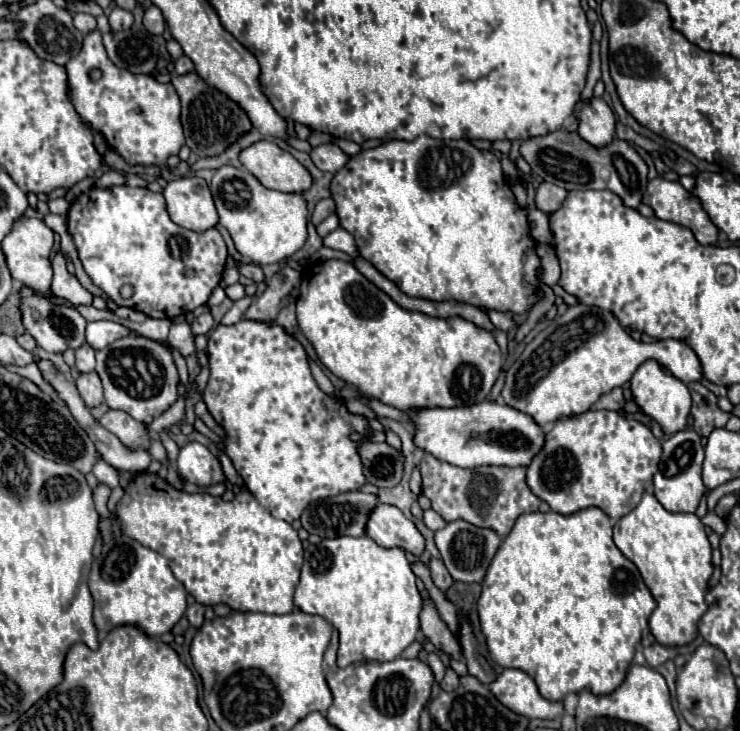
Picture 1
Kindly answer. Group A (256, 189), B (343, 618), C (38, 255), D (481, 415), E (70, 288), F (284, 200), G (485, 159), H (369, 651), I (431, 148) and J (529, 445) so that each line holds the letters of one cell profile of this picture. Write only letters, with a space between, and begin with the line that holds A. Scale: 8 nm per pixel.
A F
B H
C
D J
E
G I

